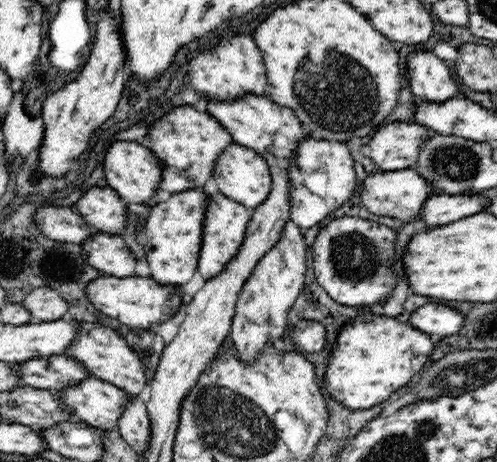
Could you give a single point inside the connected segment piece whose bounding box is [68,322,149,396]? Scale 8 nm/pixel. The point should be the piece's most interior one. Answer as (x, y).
(106, 355)

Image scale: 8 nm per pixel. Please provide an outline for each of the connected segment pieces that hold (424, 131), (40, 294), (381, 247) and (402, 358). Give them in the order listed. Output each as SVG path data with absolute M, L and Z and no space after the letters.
M413 121L388 123L372 135L366 154L382 171L412 169L431 135L430 129Z
M50 287L29 290L22 304L30 311L33 324L68 317L69 302L61 292Z
M340 217L321 229L314 242L314 270L316 280L328 292L328 296L344 306L370 306L378 304L382 298L390 296L400 276L396 270L396 231L369 219Z
M358 316L354 324L346 324L338 334L328 370L322 378L326 396L354 411L379 406L420 372L433 355L436 341L437 338L430 338L428 334L412 328L408 322L396 322L396 318L366 316L366 320L362 320L362 316Z

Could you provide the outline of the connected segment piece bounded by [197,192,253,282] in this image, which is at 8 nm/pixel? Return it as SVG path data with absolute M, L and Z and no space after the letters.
M222 192L210 196L197 266L197 270L205 282L218 276L227 267L227 264L237 256L244 242L252 215L244 205L228 199Z

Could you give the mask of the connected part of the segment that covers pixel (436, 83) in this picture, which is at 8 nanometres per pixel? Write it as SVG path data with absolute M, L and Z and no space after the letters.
M432 49L414 51L409 55L406 66L406 76L414 96L436 104L464 96L456 94L460 86L452 79L446 61L440 59Z

